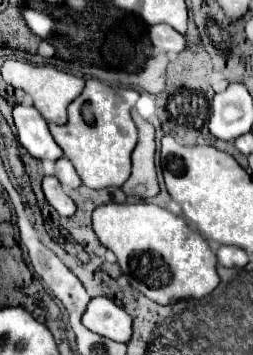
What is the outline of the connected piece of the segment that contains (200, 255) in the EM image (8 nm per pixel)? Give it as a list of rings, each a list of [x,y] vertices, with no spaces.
[[[114,203],[94,209],[92,219],[100,243],[118,257],[122,275],[148,299],[170,305],[182,299],[202,299],[218,287],[216,255],[208,247],[208,241],[188,227],[184,217],[152,203]]]

